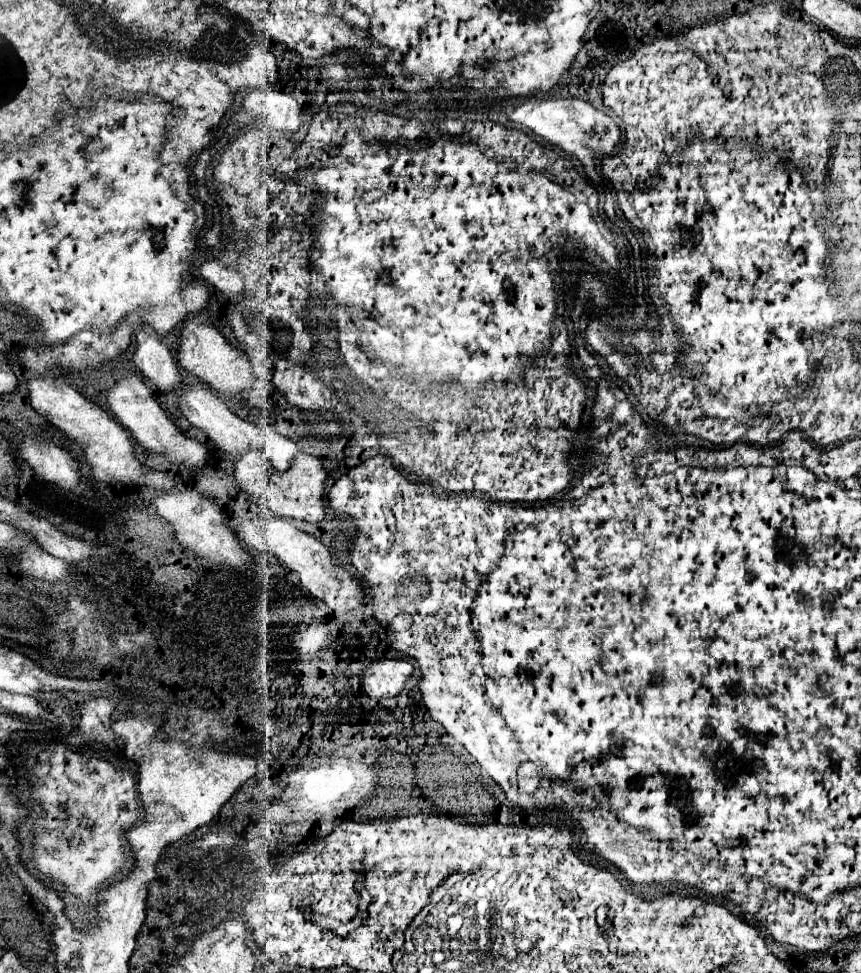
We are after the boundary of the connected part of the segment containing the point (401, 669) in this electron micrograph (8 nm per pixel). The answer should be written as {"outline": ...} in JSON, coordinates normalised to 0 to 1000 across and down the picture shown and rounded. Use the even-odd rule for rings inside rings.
{"outline":[[[470,678],[426,680],[422,689],[422,709],[431,717],[456,717],[466,713],[470,701],[480,695],[480,682]]]}

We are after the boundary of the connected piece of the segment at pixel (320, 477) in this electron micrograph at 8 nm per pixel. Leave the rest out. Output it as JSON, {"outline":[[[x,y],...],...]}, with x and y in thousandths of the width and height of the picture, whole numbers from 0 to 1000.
{"outline":[[[292,462],[282,467],[278,475],[273,475],[273,493],[296,514],[296,518],[312,522],[319,530],[343,532],[354,536],[373,536],[380,532],[375,520],[380,485],[375,481],[375,475],[366,469],[347,465],[347,469],[338,475],[338,481],[333,485],[315,485],[303,465]]]}

